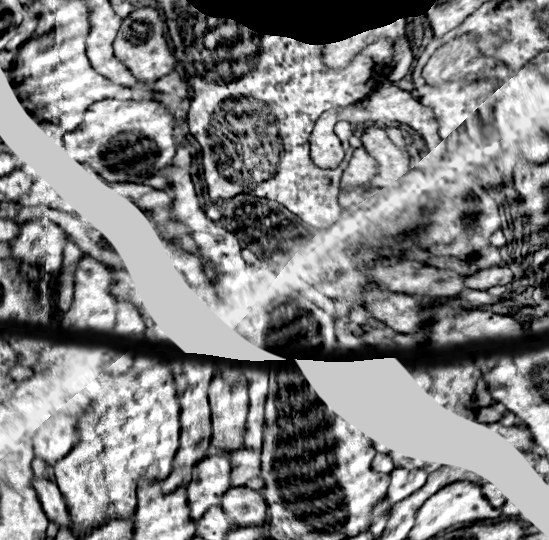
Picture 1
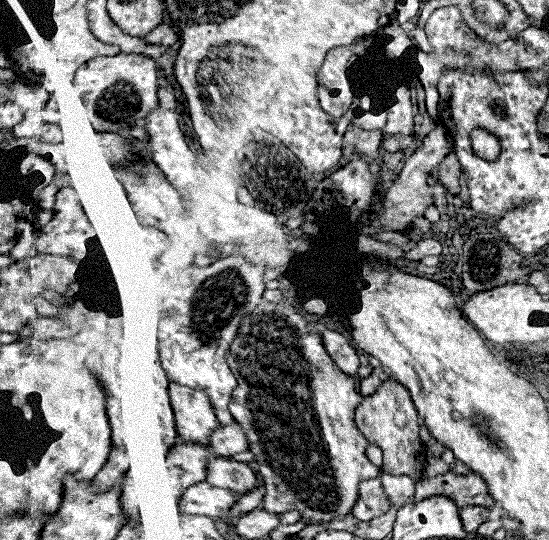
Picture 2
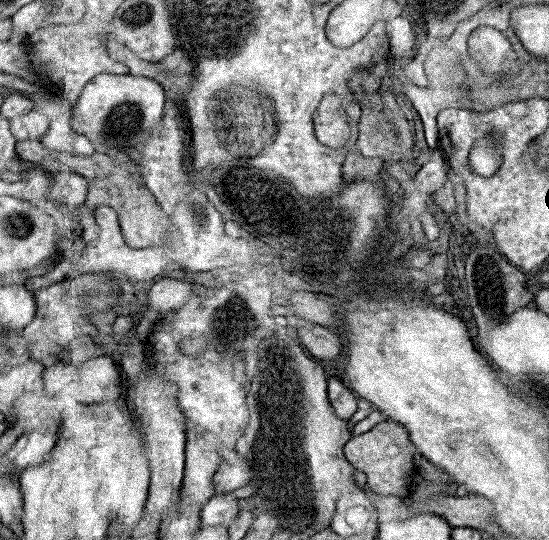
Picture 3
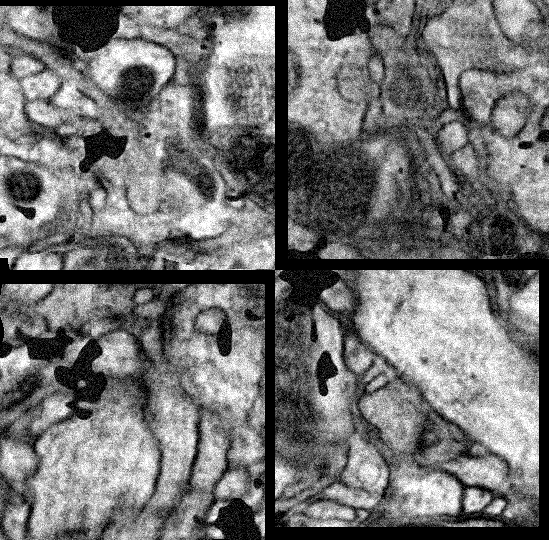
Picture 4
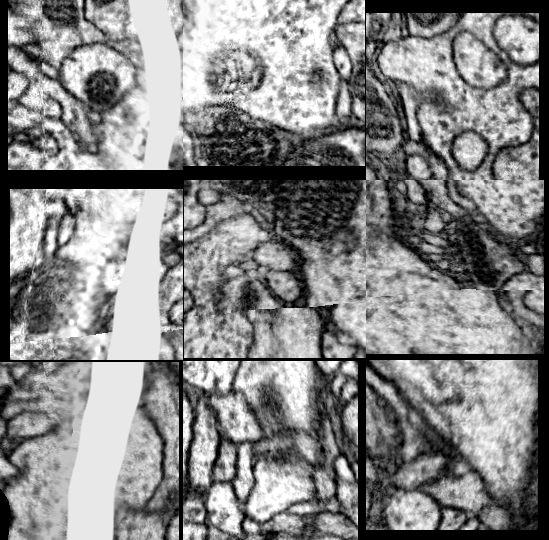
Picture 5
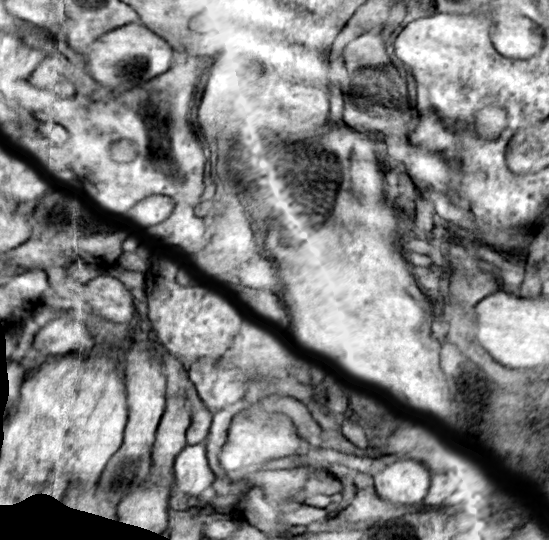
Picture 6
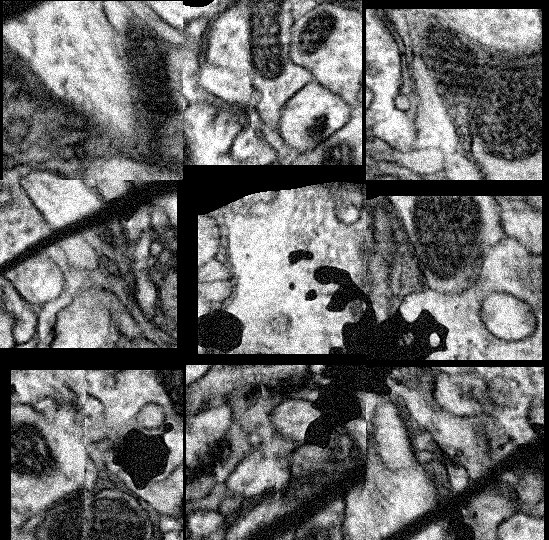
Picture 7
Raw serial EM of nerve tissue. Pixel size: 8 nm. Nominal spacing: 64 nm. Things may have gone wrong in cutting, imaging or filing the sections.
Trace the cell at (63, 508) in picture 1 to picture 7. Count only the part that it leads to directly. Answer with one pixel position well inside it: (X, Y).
(202, 523)

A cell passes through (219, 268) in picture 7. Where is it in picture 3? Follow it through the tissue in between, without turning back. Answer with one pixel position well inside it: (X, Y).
(178, 62)

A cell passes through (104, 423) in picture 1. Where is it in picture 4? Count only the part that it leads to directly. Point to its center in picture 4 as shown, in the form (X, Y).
(104, 458)

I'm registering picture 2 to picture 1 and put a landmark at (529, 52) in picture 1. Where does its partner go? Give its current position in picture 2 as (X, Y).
(516, 24)

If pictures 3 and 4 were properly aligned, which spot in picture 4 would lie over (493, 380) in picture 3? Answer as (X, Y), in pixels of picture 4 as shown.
(510, 340)

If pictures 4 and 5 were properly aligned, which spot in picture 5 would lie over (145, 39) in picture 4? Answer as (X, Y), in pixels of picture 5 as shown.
(105, 45)

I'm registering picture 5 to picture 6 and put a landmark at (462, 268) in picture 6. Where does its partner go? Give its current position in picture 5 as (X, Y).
(483, 254)

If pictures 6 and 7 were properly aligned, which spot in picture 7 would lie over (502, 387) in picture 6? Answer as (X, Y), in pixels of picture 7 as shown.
(179, 47)

